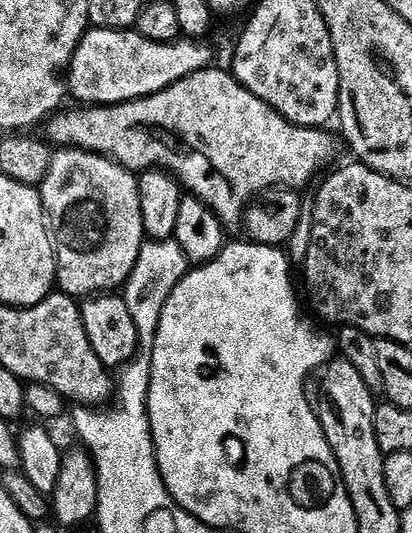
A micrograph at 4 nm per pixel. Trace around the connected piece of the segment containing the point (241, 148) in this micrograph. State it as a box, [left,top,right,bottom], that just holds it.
[46,65,335,228]

